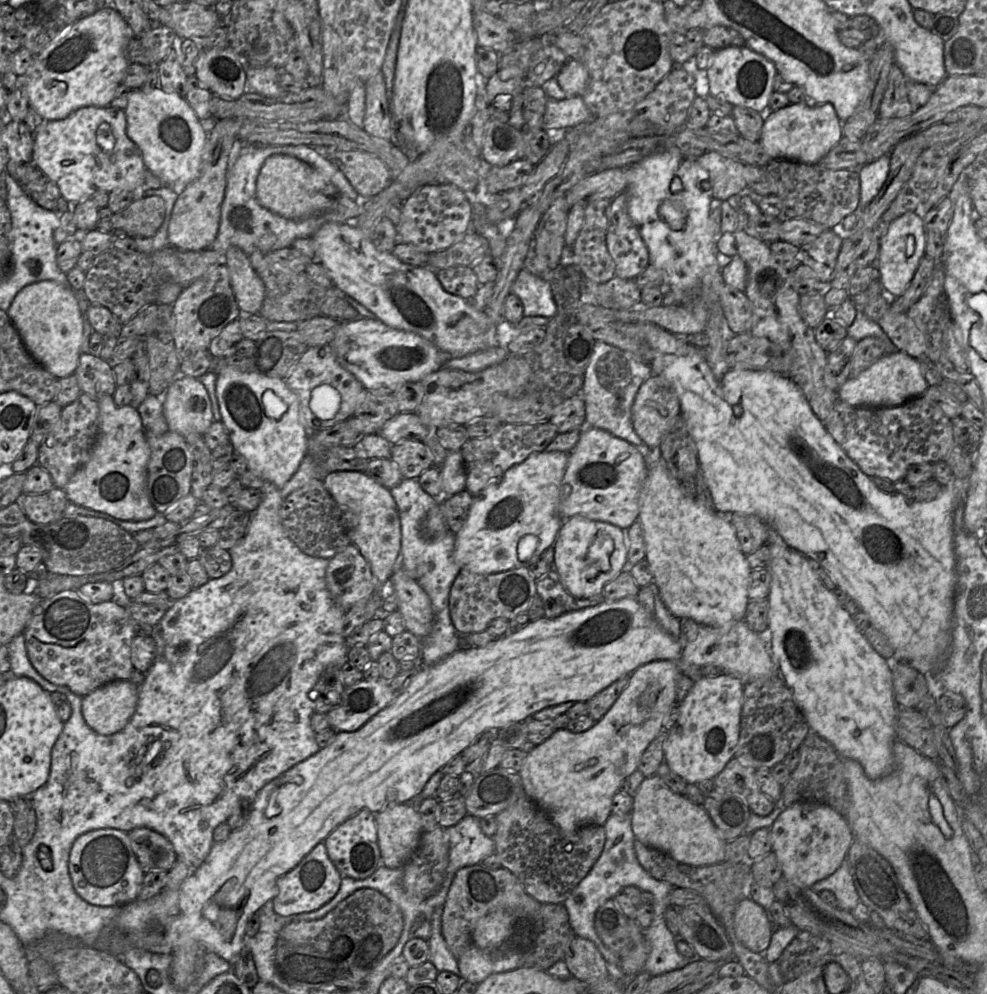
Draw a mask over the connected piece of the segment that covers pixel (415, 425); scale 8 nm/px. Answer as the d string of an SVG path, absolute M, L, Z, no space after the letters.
M415 412L398 413L382 426L378 434L385 438L391 445L394 445L405 440L423 442L429 433L429 429L430 428L421 423L418 415Z

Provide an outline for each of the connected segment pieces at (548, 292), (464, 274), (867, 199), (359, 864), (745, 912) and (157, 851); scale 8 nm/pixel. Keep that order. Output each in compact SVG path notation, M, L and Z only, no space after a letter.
M526 268L519 272L512 286L512 293L521 299L525 317L553 318L557 314L550 282L533 275Z
M455 266L442 269L436 272L436 277L445 291L466 300L473 299L480 286L471 267Z
M883 155L876 161L858 169L860 178L860 202L858 207L866 207L880 192L890 170L890 155Z
M362 808L341 821L324 839L328 856L342 876L364 879L372 875L381 863L375 813Z
M750 898L742 900L734 911L734 930L737 939L745 947L763 954L773 934L769 912Z
M135 827L128 831L132 850L144 873L170 871L177 861L171 842L150 827Z

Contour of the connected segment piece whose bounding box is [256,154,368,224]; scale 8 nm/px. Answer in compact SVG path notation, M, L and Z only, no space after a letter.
M275 154L268 157L257 178L256 197L260 205L288 219L300 219L323 210L342 214L345 219L356 220L362 214L368 199L359 197L353 201L341 194L339 189L309 164L288 155Z

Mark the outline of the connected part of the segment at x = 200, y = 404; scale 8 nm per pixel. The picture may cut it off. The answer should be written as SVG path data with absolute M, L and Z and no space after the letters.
M179 374L163 395L163 413L170 431L182 436L203 435L213 423L205 386L196 378Z

